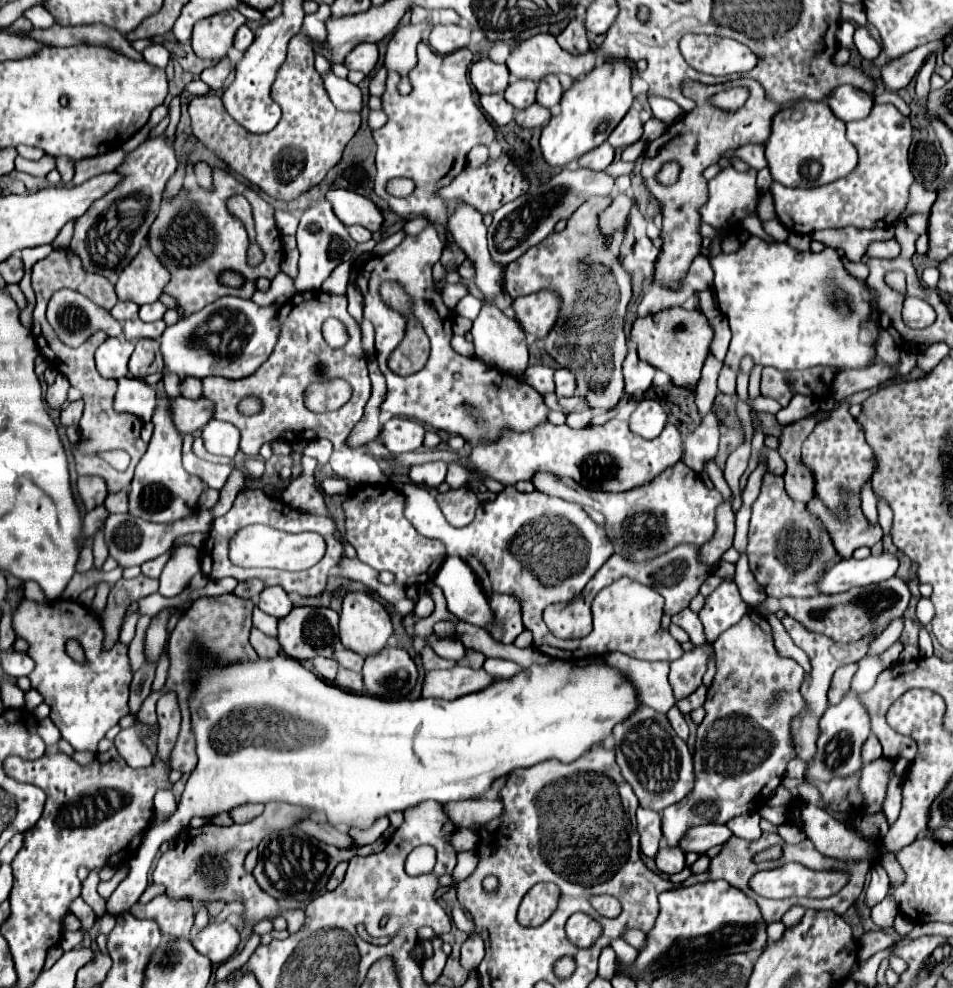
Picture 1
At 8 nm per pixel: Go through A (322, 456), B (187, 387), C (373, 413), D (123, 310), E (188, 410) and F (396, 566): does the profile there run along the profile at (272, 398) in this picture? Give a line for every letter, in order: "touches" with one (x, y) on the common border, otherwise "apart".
A: touches (329, 441)
B: touches (201, 387)
C: touches (363, 408)
D: apart
E: touches (212, 402)
F: touches (376, 484)

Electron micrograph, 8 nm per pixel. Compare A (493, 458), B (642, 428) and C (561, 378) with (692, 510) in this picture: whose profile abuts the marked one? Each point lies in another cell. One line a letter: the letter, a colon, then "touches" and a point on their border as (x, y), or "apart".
A: touches (599, 490)
B: apart
C: apart

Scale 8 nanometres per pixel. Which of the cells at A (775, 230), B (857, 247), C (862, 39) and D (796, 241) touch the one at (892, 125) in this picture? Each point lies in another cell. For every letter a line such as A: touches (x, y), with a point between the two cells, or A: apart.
A: touches (783, 224)
B: touches (852, 226)
C: apart
D: touches (799, 234)

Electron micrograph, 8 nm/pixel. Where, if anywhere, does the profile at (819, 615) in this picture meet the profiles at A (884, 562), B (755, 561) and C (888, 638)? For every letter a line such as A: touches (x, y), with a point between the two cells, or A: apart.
A: touches (856, 586)
B: touches (799, 596)
C: touches (886, 627)

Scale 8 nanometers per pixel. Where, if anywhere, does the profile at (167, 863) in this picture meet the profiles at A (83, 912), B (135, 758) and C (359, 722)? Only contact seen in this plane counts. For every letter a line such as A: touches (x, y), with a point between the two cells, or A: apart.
A: apart
B: apart
C: touches (289, 803)

